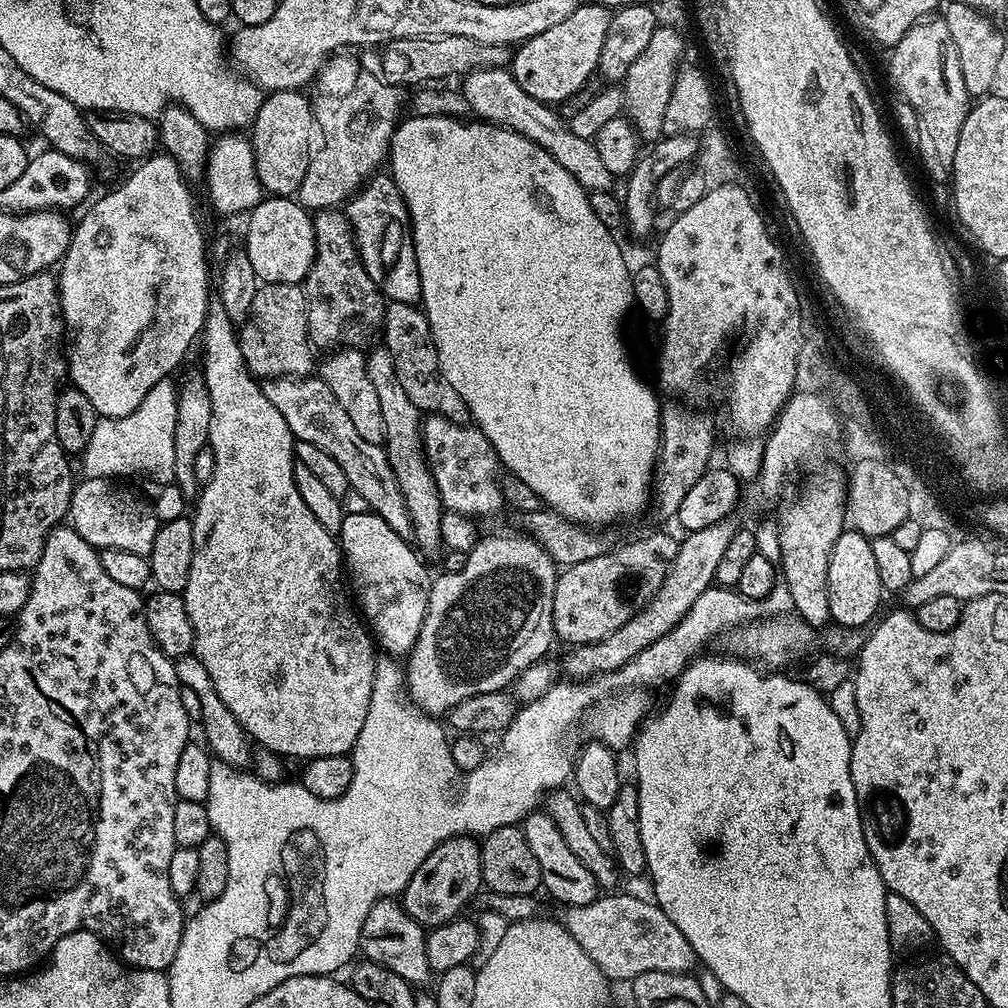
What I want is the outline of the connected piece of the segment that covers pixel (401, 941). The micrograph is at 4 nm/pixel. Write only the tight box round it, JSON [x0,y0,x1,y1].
[360,898,433,986]

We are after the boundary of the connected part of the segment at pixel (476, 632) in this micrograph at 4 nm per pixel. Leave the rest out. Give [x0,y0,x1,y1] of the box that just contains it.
[406,530,558,718]

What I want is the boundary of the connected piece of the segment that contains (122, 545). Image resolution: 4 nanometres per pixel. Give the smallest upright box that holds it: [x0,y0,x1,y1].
[69,478,160,556]

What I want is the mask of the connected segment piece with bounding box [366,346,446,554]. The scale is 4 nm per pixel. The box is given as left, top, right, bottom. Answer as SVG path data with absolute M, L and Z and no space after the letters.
M377 346L367 353L368 373L374 391L378 393L378 403L382 405L382 419L386 421L386 451L388 461L394 470L394 478L398 478L398 486L406 498L406 508L410 510L412 519L412 536L414 544L421 553L441 551L442 518L445 506L440 501L438 486L432 477L428 465L428 457L424 455L424 437L422 435L422 413L410 402L406 390L402 390L402 382L398 382L398 373L394 370L394 362L388 349Z

